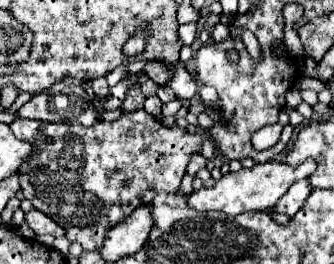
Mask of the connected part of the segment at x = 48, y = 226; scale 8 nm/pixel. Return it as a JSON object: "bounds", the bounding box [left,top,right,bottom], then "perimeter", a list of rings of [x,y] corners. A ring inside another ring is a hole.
{"bounds":[26,210,64,236],"perimeter":[[[30,210],[26,212],[26,224],[30,226],[30,230],[34,230],[34,234],[52,234],[52,236],[64,236],[62,228],[50,220],[48,216],[44,216],[38,210]]]}

